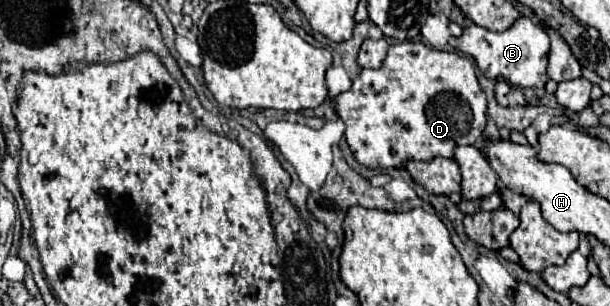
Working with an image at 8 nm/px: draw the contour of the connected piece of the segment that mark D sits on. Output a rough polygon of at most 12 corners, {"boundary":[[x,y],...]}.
{"boundary":[[397,42],[335,98],[359,164],[453,158],[487,124],[469,56]]}

